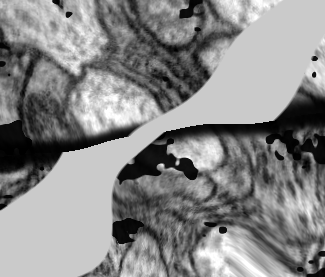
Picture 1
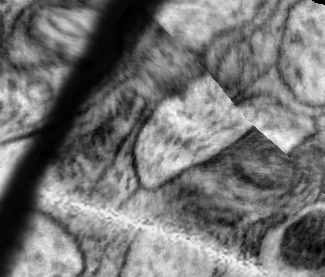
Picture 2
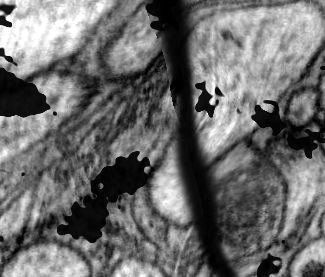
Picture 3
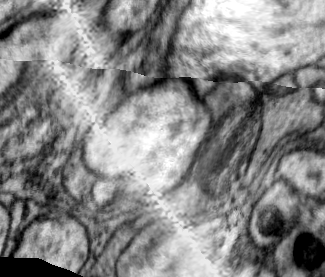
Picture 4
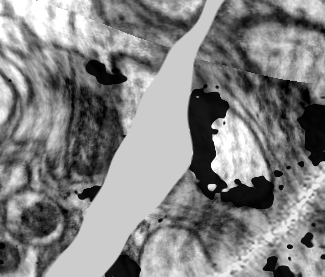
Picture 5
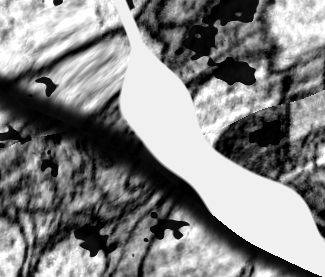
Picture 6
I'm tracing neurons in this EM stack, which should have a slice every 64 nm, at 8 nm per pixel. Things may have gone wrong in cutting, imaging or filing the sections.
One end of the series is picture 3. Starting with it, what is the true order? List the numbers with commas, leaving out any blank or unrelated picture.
3, 4, 5, 1, 6, 2

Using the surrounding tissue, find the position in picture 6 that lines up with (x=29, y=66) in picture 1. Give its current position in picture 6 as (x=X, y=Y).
(x=321, y=68)

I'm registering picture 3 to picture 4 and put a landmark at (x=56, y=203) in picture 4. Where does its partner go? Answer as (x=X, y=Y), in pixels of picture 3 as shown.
(x=136, y=243)

